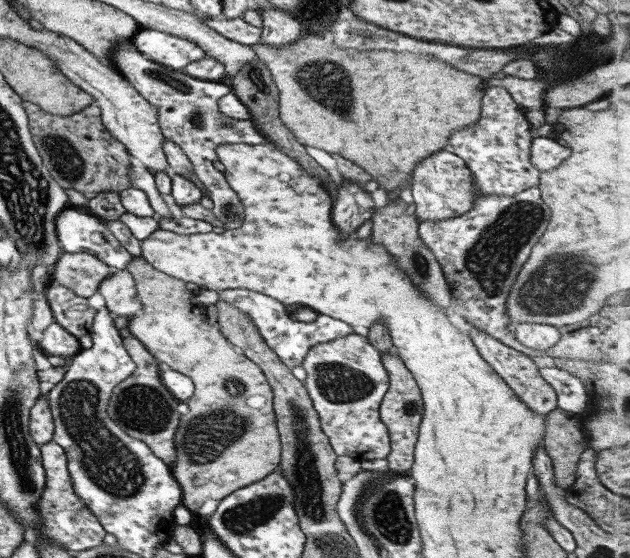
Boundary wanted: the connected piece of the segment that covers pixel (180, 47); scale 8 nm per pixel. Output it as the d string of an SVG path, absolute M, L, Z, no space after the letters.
M139 28L139 30L131 37L134 47L147 59L161 64L170 70L181 72L182 69L192 61L197 61L201 57L205 57L204 52L194 43L177 36L166 34L165 32L155 31L149 28Z

